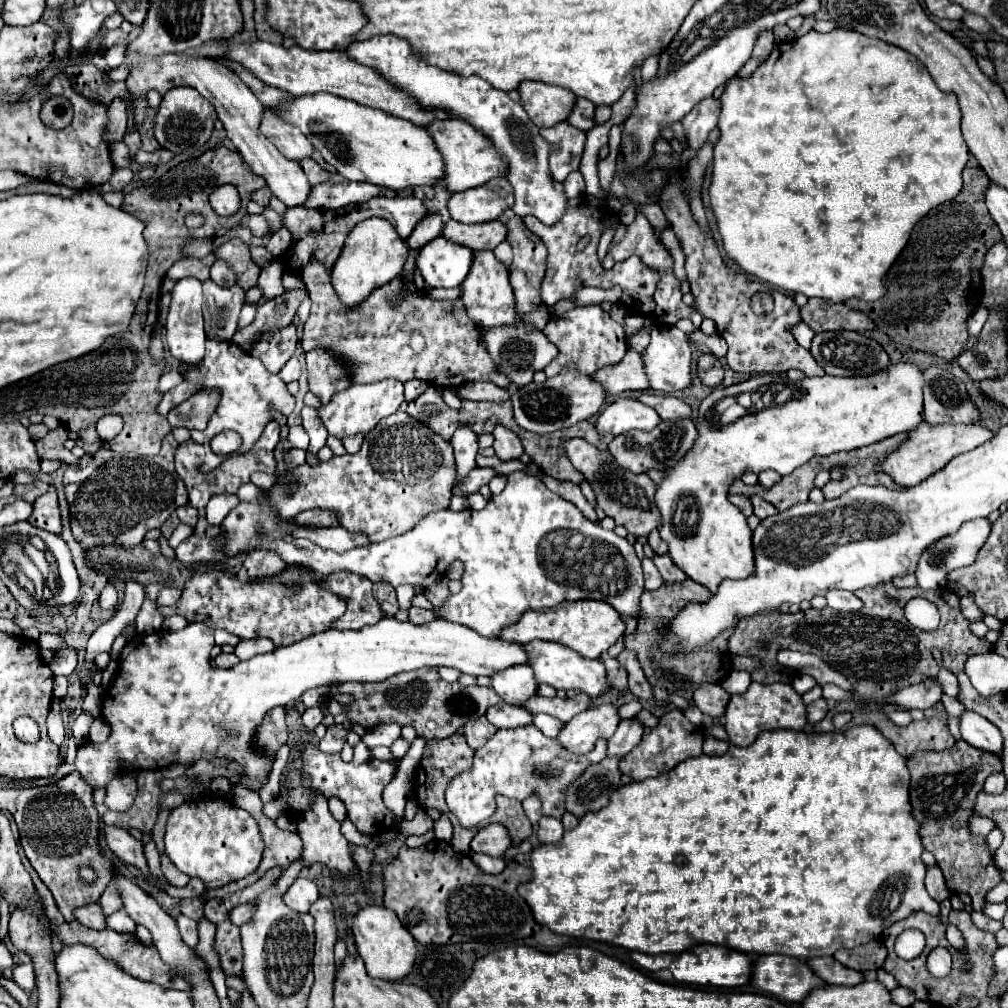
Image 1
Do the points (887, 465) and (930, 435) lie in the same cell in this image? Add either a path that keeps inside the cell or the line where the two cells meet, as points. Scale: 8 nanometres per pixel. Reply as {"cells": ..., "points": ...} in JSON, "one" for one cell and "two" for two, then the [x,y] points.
{"cells":"one","points":[[910,452]]}

